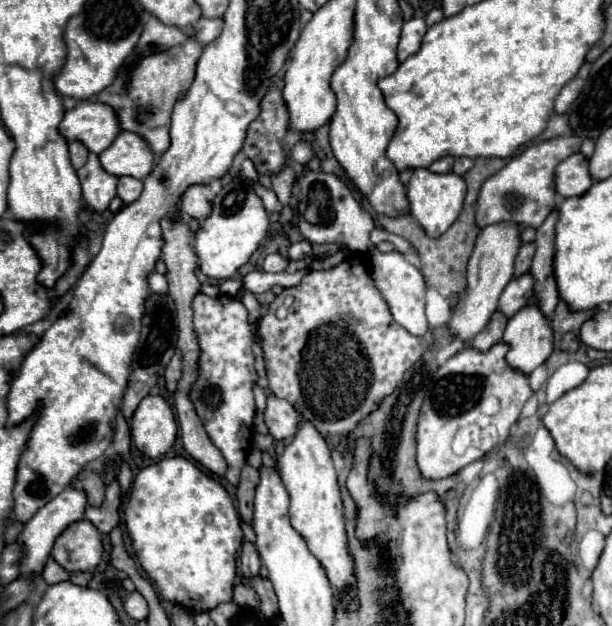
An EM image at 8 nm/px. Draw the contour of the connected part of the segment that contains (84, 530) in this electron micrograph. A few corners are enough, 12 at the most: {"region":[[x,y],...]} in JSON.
{"region":[[72,523],[52,557],[68,573],[92,573],[102,559],[100,533]]}

